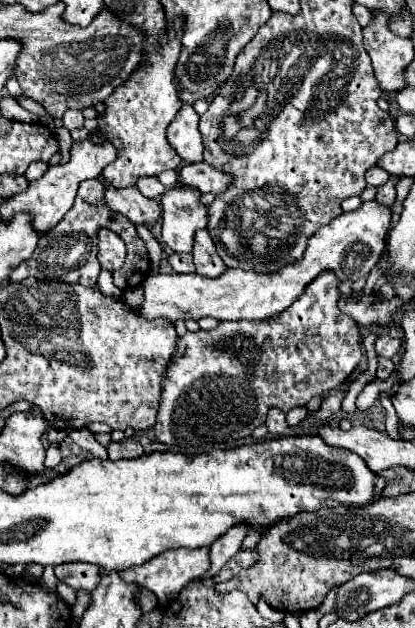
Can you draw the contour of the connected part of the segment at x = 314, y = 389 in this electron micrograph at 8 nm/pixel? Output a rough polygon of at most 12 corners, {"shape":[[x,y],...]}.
{"shape":[[321,273],[269,321],[177,339],[153,427],[245,439],[341,387],[361,333]]}

